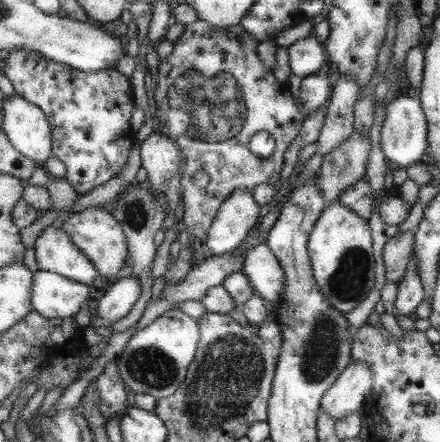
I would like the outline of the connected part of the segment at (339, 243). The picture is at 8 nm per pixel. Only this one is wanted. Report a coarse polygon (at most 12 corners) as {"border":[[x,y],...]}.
{"border":[[340,200],[309,241],[319,288],[343,314],[375,289],[366,218]]}

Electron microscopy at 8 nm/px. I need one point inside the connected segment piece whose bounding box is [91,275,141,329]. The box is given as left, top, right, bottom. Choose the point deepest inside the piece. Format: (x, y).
(119, 299)

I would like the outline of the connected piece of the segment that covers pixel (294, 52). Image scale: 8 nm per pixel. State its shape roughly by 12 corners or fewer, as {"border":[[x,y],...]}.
{"border":[[313,29],[288,50],[292,74],[302,80],[323,72],[326,48]]}

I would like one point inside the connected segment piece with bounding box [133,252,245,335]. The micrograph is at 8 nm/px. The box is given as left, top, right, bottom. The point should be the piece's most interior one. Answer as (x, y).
(213, 270)

